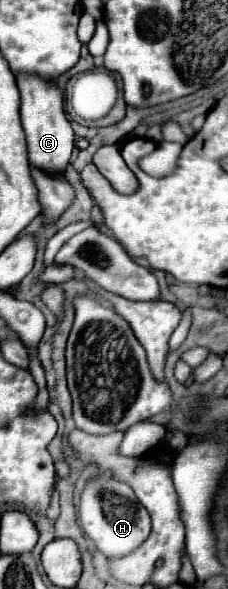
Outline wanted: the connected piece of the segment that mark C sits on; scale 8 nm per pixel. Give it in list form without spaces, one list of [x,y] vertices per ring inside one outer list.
[[[18,76],[16,82],[22,96],[20,116],[22,116],[22,128],[26,132],[30,164],[38,170],[48,172],[50,176],[64,176],[76,140],[74,140],[74,130],[70,126],[70,120],[64,112],[62,92],[56,88],[54,82],[44,82],[38,76]]]

